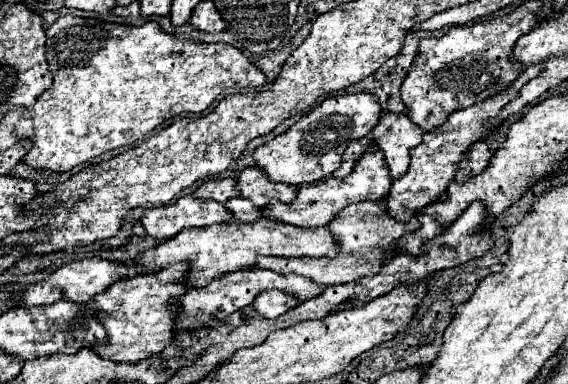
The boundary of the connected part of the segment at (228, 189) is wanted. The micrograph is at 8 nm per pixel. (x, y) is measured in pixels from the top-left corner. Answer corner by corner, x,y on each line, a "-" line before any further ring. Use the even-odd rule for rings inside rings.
216,178
216,180
208,180
208,182
202,182
194,196
196,198
212,198
216,202
226,202
234,196
238,196
240,192
236,190
236,180
234,178

